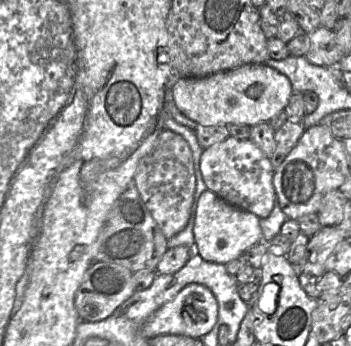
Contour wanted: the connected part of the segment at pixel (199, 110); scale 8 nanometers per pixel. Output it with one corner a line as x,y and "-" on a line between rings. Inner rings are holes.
265,63
242,65
206,77
183,78
172,82
169,88
169,100
176,108
203,126
268,123
284,110
292,94
290,80

